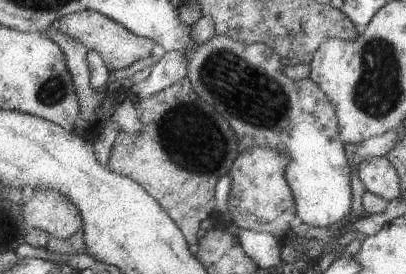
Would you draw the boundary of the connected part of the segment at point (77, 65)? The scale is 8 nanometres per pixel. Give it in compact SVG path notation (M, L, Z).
M48 26L45 33L52 41L58 44L65 54L66 67L73 77L74 88L78 93L78 101L82 106L80 119L80 130L96 119L97 111L93 109L96 105L91 97L89 69L86 63L86 46L80 40L67 36L56 30L54 26Z

